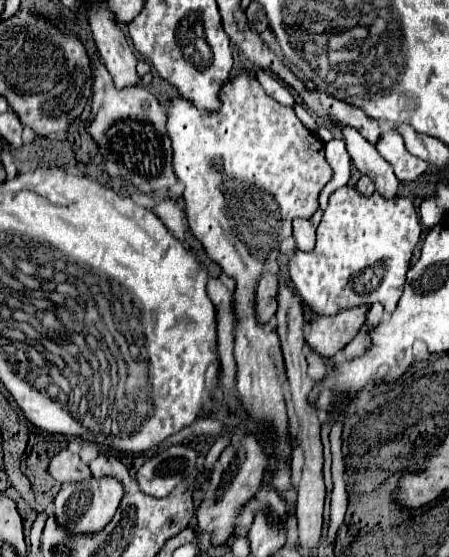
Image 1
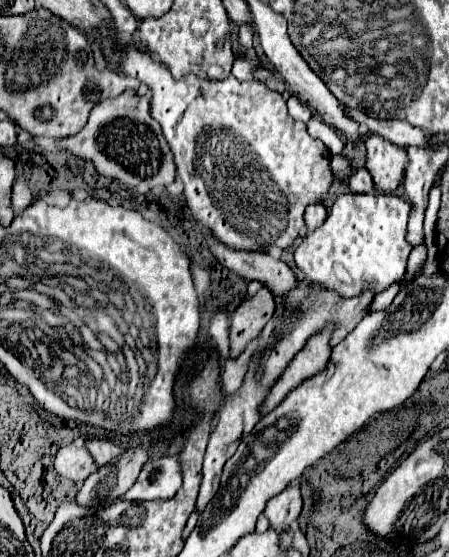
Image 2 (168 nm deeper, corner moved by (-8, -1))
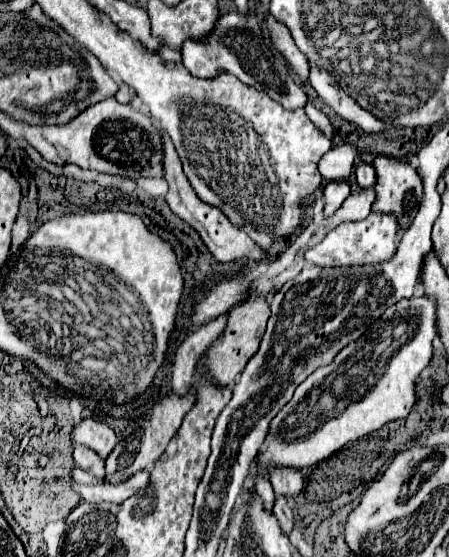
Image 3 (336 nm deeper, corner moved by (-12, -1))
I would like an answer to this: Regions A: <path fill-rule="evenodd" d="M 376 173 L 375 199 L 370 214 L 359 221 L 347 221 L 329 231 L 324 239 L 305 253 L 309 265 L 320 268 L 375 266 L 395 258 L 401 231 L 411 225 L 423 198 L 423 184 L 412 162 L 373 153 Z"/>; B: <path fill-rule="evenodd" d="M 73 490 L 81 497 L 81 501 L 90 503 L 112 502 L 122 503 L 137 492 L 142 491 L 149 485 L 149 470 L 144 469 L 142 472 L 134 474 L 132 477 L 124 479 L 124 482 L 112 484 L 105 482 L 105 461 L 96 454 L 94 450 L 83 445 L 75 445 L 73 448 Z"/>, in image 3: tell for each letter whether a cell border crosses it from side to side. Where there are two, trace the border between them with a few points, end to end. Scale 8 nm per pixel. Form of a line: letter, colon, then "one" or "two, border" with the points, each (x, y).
A: two, border (371, 211), (392, 212), (401, 230)
B: two, border (74, 466), (88, 472), (102, 479)

